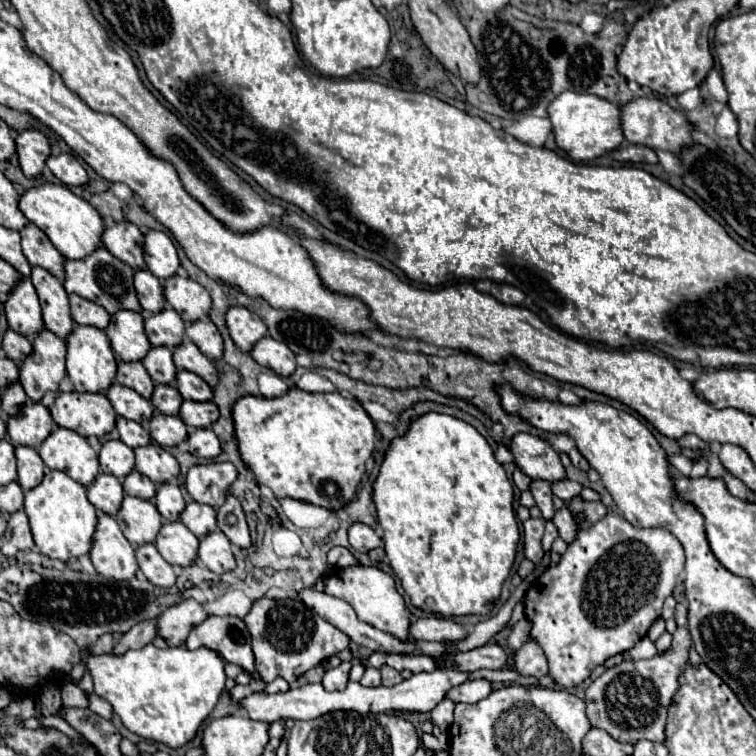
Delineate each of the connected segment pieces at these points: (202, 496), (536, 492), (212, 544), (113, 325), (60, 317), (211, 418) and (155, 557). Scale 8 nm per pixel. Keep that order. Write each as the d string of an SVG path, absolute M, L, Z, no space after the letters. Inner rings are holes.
M211 462L193 466L187 474L185 488L195 502L219 508L223 506L229 486L237 480L237 468L231 462Z
M533 480L533 482L531 482L531 494L533 494L533 498L535 498L535 502L537 502L537 508L541 510L543 518L545 518L545 520L551 520L553 514L555 514L553 502L551 502L551 498L553 498L551 484L549 484L549 482Z
M221 530L211 532L199 544L199 560L209 570L213 570L217 574L223 574L223 572L233 570L235 568L235 556L231 552L229 538Z
M129 310L113 314L105 334L109 336L115 356L123 362L139 362L153 348L143 328L143 316L131 314Z
M33 268L31 282L39 294L39 300L41 300L45 328L65 340L71 334L75 322L71 318L69 298L63 288L63 282L59 282L53 274L49 274L43 268Z
M185 400L179 416L191 428L209 428L213 422L219 420L219 408L213 402Z
M155 544L139 546L137 548L137 562L139 562L141 572L147 576L147 580L153 582L155 586L169 588L175 584L177 574L173 572L173 566L163 560L163 556L155 548Z

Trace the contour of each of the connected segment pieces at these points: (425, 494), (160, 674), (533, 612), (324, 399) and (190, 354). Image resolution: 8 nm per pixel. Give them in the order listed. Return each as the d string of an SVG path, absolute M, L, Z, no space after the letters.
M429 412L421 418L415 418L411 422L409 432L391 442L391 446L385 454L385 460L381 464L381 472L373 486L373 502L377 508L377 516L379 516L379 526L383 528L383 542L385 542L385 552L387 552L389 564L391 564L393 572L397 574L397 578L401 580L401 586L409 594L413 606L417 606L425 612L431 612L431 614L441 614L445 618L467 616L467 614L487 616L491 612L491 606L499 598L503 582L507 580L507 576L513 568L517 544L519 544L521 536L519 536L519 526L517 526L515 512L513 512L513 486L505 474L505 468L495 460L491 446L473 426L469 426L463 420L457 420L453 416L437 414L437 412Z
M147 644L123 656L89 656L85 652L85 664L93 676L95 694L113 706L125 728L169 748L181 748L195 738L199 726L213 712L227 680L225 660L211 648L191 652L185 646L159 650Z
M605 514L593 526L579 528L577 538L569 544L569 550L561 556L559 566L549 566L525 596L525 616L533 624L531 638L539 642L549 660L549 676L553 676L555 682L565 688L577 686L589 678L595 666L605 664L605 660L611 656L631 650L635 642L645 638L649 626L661 616L661 606L677 586L683 566L685 566L683 546L669 530L637 528L631 526L619 514Z
M291 388L285 396L279 396L279 398L273 398L273 400L263 398L263 396L243 396L233 406L233 420L235 420L235 434L237 434L237 440L239 440L241 458L251 468L251 472L257 476L259 484L267 486L275 494L275 498L293 498L293 500L309 502L309 504L315 504L315 506L321 506L321 508L327 508L327 510L333 510L333 512L347 506L351 502L351 498L355 496L355 492L359 488L359 482L365 476L365 462L371 458L371 454L375 450L375 442L377 442L377 428L375 428L373 420L369 418L369 414L363 410L363 406L353 398L343 398L339 392L311 394L311 392L305 392L305 390L299 390L299 388Z
M183 340L183 344L173 348L173 360L175 360L177 370L189 370L201 376L211 388L217 386L219 372L215 364L191 340Z

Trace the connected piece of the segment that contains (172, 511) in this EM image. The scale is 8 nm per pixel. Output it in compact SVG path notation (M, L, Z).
M173 482L161 484L157 490L157 496L155 496L155 506L165 520L169 520L169 522L179 520L181 512L185 510L185 500L181 494L181 488Z

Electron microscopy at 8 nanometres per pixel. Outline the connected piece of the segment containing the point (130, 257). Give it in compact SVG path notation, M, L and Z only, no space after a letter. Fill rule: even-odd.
M117 222L113 228L107 228L103 234L105 248L119 258L121 262L129 264L133 270L143 270L143 232L139 226L131 222Z

